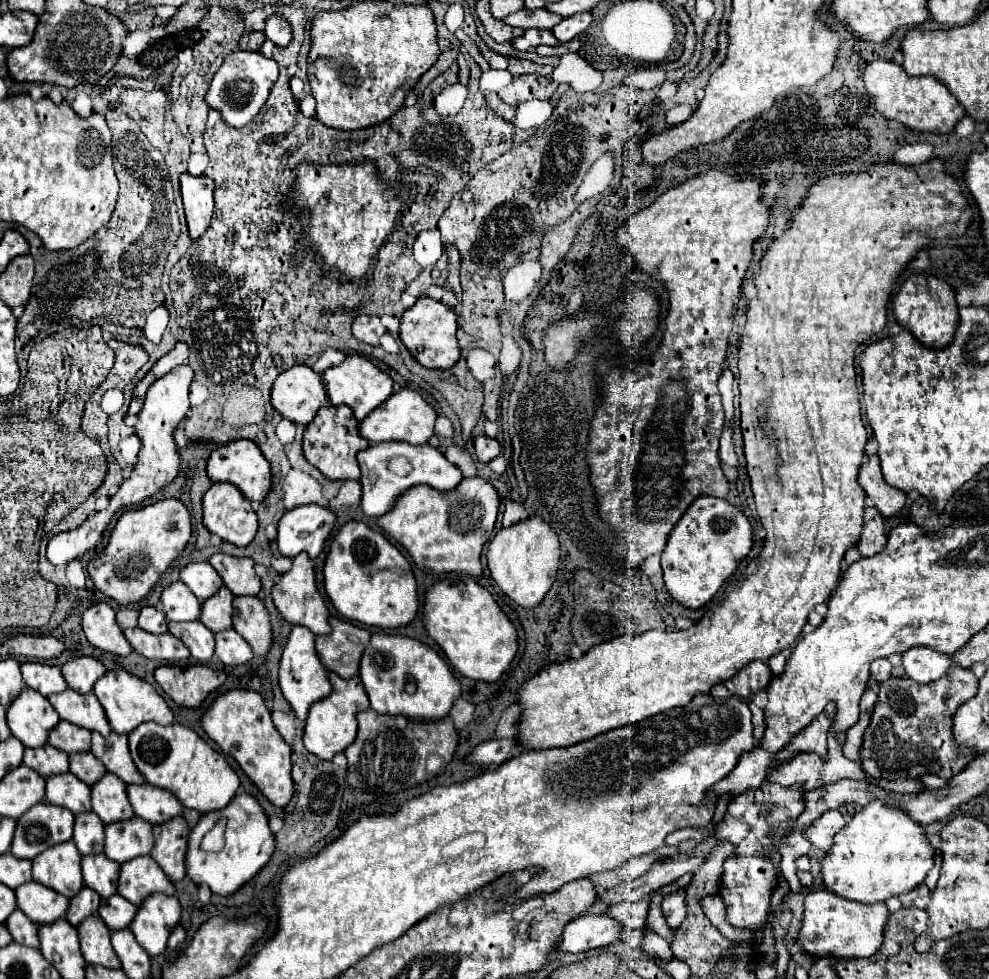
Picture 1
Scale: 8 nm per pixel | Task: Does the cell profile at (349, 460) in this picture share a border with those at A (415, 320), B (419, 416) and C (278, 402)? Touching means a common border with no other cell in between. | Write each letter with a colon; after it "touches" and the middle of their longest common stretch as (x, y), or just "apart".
A: apart
B: touches (361, 435)
C: touches (316, 413)

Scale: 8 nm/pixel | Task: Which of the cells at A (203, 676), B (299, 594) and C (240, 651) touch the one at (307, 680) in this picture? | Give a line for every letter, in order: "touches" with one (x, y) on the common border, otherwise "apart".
A: apart
B: touches (305, 628)
C: apart

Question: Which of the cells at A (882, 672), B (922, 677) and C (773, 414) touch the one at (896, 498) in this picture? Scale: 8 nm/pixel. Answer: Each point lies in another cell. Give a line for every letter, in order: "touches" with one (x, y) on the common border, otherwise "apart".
A: apart
B: apart
C: touches (857, 478)

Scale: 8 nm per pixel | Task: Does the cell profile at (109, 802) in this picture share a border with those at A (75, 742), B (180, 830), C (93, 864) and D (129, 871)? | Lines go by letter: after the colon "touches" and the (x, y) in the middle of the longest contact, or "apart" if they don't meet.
A: apart
B: apart
C: apart
D: apart

